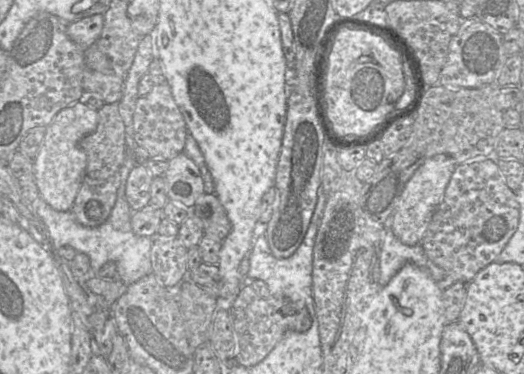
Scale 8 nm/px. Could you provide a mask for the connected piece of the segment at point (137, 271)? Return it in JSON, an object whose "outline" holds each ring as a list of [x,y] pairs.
{"outline":[[[120,181],[115,205],[109,218],[98,227],[81,225],[71,211],[57,211],[40,196],[32,202],[33,208],[45,226],[54,253],[62,246],[70,246],[77,252],[85,253],[91,264],[91,273],[96,273],[105,263],[113,261],[117,266],[117,278],[130,285],[152,273],[151,246],[152,238],[137,235],[131,225],[131,210],[125,196],[126,181]]]}

